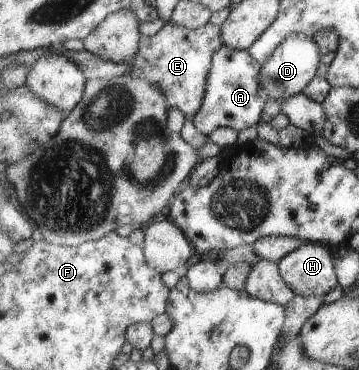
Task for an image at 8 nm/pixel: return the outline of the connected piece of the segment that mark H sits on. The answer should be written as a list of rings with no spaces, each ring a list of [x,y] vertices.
[[[308,242],[278,263],[284,281],[298,296],[324,297],[339,287],[334,250]]]

